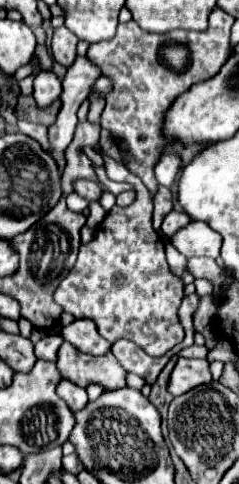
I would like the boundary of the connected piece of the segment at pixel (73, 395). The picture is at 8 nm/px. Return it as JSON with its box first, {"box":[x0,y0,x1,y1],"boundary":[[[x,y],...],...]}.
{"box":[57,378,87,412],"boundary":[[[65,378],[57,386],[57,394],[67,402],[71,412],[79,412],[79,410],[83,410],[87,406],[87,392],[85,392],[85,388],[81,388],[77,384],[71,384]]]}

